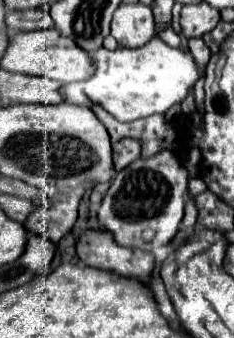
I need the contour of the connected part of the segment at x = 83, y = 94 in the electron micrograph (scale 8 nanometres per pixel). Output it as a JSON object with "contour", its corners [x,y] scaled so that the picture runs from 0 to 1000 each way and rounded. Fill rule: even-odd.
{"contour":[[[654,109],[628,133],[577,145],[500,139],[491,151],[466,151],[432,139],[397,157],[397,192],[406,216],[372,240],[269,251],[252,269],[269,275],[278,305],[355,317],[432,311],[500,358],[577,358],[662,334],[705,334],[731,311],[791,293],[808,251],[850,228],[825,163],[722,139],[679,109]]]}

